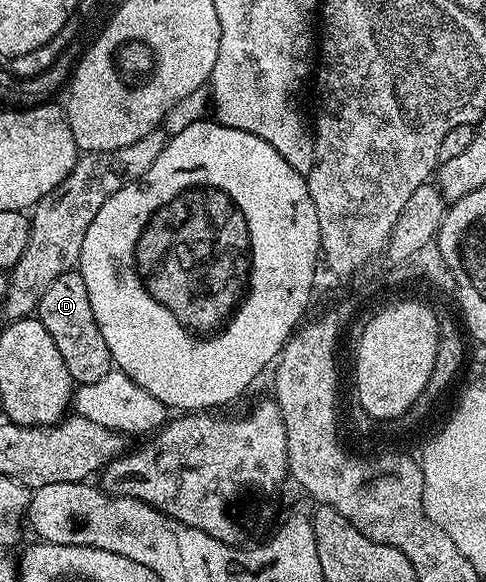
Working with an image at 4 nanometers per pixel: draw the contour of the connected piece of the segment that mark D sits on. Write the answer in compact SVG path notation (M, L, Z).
M78 271L61 274L49 285L41 297L37 318L45 330L49 330L49 338L53 338L57 350L61 350L61 358L65 358L65 366L76 385L97 382L113 370L109 346L105 346L105 338L101 338L97 318L93 318L93 306L89 306L89 290L85 290Z

